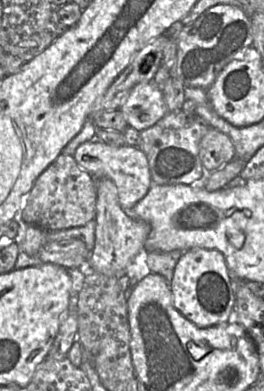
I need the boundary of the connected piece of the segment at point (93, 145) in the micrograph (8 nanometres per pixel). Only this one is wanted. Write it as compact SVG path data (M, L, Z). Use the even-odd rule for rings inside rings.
M94 139L79 145L72 156L77 164L90 173L95 180L108 178L114 182L119 203L124 211L132 210L145 197L152 185L147 156L139 147L130 145L114 147Z

